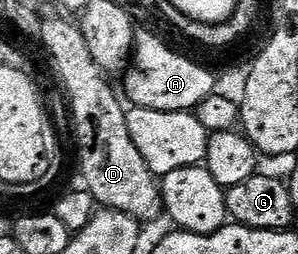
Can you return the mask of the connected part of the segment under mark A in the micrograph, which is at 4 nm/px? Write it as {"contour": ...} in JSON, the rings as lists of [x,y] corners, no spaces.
{"contour":[[[139,29],[134,36],[134,48],[132,51],[133,65],[138,65],[138,70],[127,69],[124,74],[126,78],[126,94],[130,97],[129,105],[131,107],[152,108],[160,112],[187,112],[193,111],[210,94],[214,93],[214,83],[216,79],[215,72],[205,70],[198,62],[193,62],[190,58],[185,58],[182,54],[177,54],[170,46],[165,46],[156,35],[150,30]]]}

